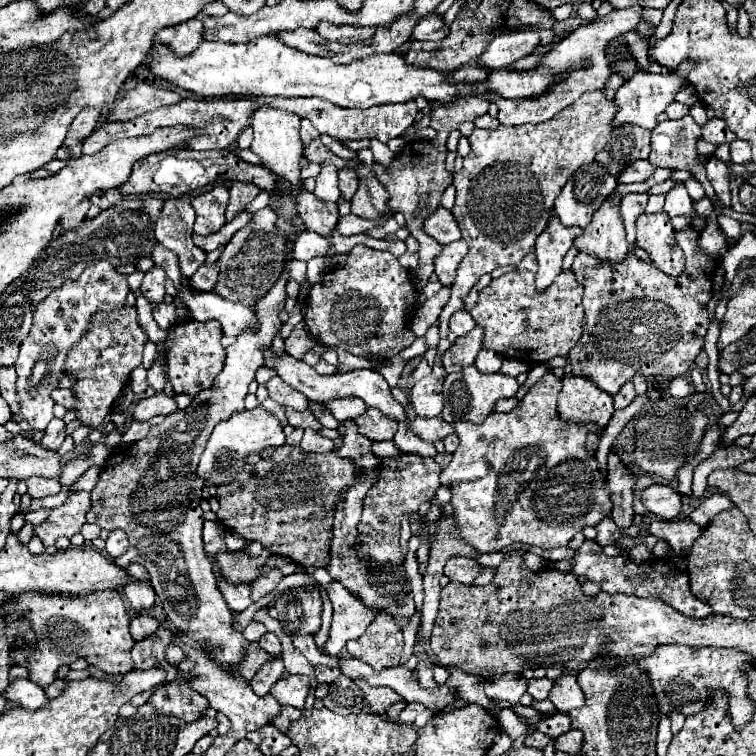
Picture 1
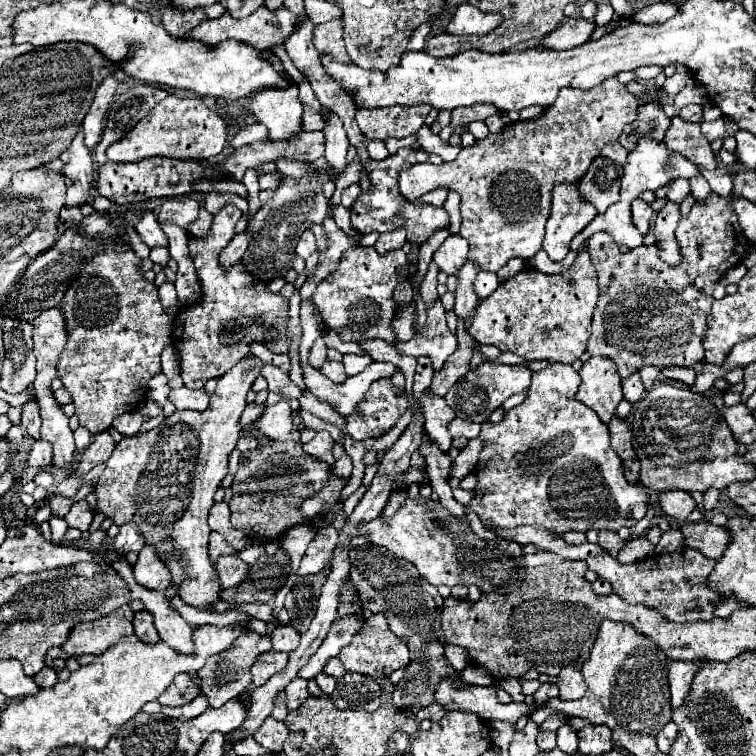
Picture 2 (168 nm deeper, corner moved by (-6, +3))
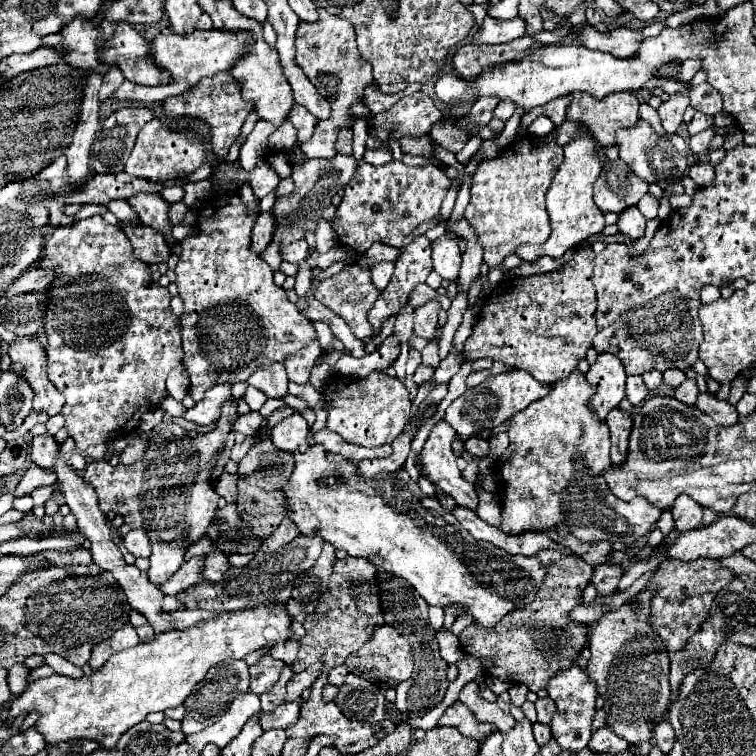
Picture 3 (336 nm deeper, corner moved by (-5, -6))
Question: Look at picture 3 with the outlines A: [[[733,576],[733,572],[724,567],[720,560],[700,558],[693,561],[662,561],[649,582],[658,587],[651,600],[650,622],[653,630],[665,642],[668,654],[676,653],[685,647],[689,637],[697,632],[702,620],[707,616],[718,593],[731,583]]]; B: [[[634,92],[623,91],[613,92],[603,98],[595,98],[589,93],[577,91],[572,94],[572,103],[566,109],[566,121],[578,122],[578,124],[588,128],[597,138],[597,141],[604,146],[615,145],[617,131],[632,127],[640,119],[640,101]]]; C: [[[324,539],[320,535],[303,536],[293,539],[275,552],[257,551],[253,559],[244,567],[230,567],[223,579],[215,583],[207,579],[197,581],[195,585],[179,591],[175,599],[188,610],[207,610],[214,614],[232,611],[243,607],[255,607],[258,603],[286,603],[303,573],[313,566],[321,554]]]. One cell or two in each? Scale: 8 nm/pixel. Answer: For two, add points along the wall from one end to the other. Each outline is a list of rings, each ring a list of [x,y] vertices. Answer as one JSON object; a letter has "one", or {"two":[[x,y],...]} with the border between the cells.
{"A":"one","B":"one","C":"one"}

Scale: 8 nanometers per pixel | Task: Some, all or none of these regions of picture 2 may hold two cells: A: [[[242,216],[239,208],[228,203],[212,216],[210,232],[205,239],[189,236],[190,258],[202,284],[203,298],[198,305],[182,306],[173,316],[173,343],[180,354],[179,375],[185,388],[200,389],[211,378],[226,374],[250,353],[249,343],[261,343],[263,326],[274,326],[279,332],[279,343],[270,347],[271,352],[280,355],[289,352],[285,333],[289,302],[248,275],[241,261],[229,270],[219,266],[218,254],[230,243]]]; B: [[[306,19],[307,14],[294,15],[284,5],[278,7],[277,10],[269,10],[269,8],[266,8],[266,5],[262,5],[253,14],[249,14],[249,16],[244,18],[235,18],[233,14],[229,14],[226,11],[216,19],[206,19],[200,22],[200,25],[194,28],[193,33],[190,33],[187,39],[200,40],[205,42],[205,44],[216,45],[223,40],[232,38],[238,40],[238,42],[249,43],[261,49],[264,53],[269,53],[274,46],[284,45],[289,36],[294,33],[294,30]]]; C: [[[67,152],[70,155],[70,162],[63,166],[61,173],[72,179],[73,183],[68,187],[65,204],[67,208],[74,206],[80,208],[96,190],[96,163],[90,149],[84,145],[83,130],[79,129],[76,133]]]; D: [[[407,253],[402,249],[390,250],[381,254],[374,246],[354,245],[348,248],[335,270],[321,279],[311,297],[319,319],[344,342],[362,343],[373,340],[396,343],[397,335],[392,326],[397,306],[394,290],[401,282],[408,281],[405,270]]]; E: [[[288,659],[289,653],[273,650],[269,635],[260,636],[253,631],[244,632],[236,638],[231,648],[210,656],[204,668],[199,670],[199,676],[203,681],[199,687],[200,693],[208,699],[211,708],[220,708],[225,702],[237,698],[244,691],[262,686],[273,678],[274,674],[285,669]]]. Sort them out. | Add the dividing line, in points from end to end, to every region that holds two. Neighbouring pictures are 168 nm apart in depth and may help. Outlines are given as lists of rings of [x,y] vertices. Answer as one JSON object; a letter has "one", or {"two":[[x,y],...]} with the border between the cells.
{"A":"one","B":"one","C":"one","D":"one","E":{"two":[[272,649],[263,652],[253,662],[250,668],[250,684],[252,686]]}}

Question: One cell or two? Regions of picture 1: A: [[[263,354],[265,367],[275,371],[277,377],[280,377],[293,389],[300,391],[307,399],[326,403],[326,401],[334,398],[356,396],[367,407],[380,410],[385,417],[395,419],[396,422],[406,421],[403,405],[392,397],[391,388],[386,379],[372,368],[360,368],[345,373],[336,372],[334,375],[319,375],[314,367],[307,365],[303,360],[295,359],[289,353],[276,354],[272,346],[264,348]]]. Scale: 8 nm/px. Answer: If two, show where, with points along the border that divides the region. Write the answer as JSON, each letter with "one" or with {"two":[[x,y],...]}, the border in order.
{"A":"one"}

